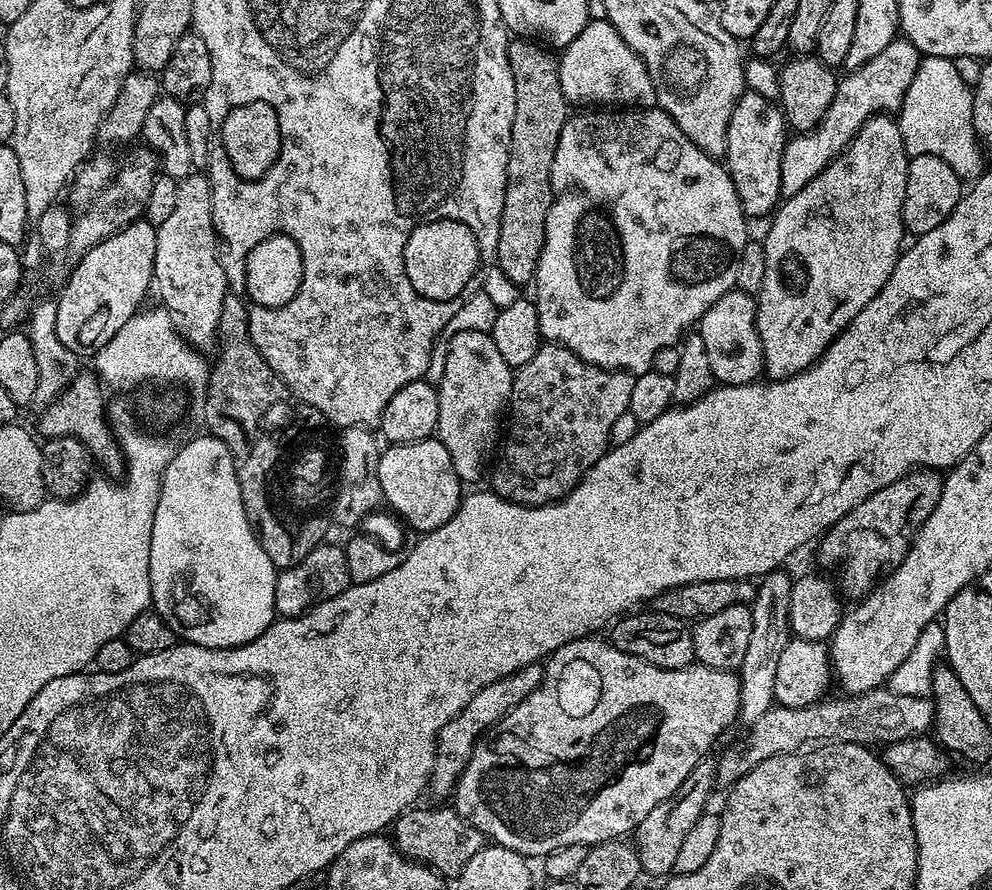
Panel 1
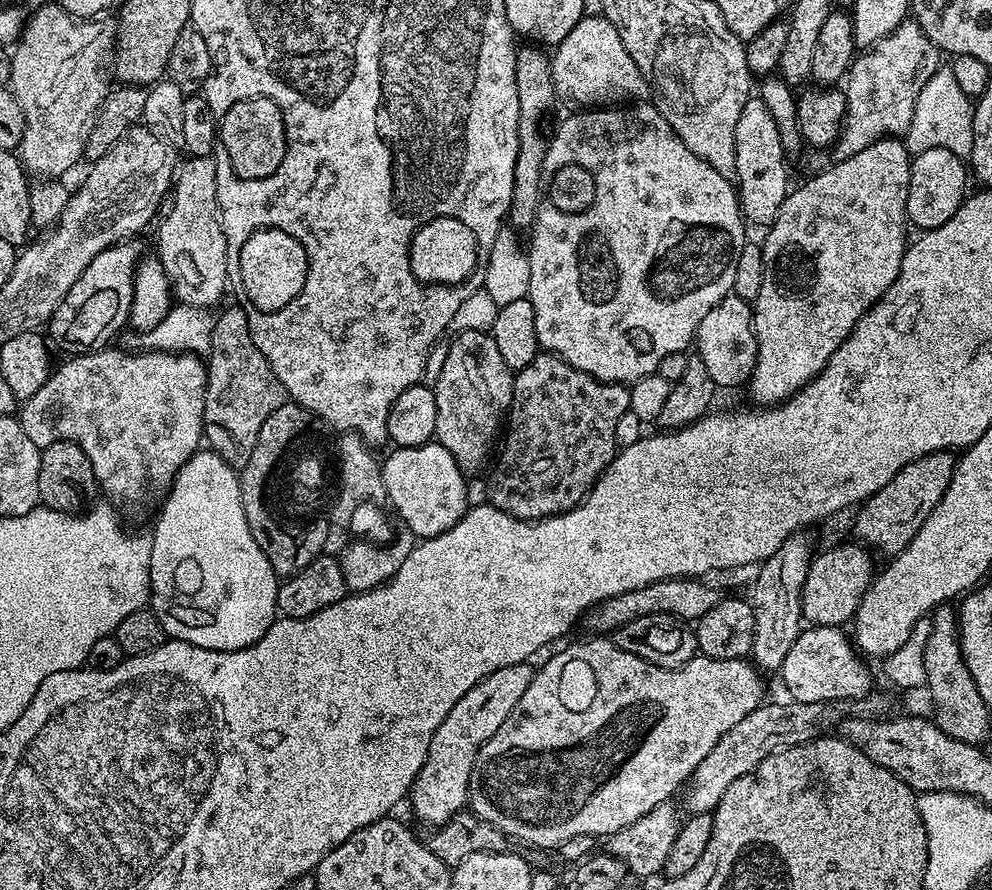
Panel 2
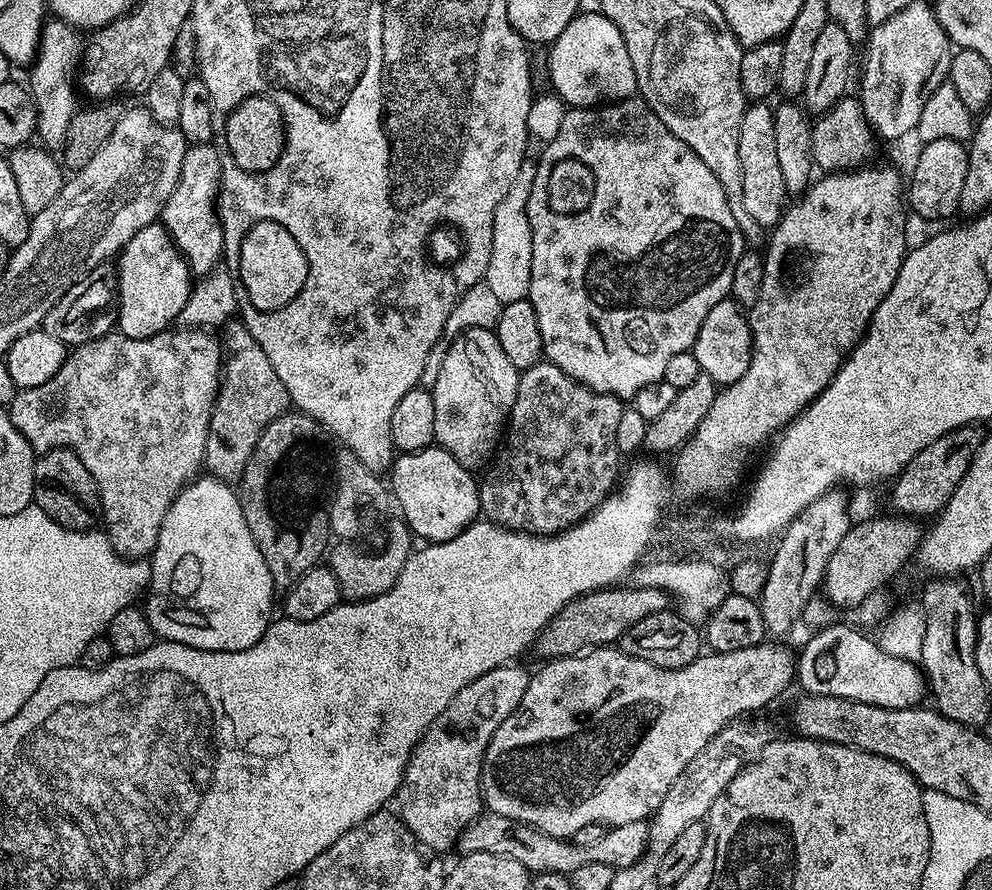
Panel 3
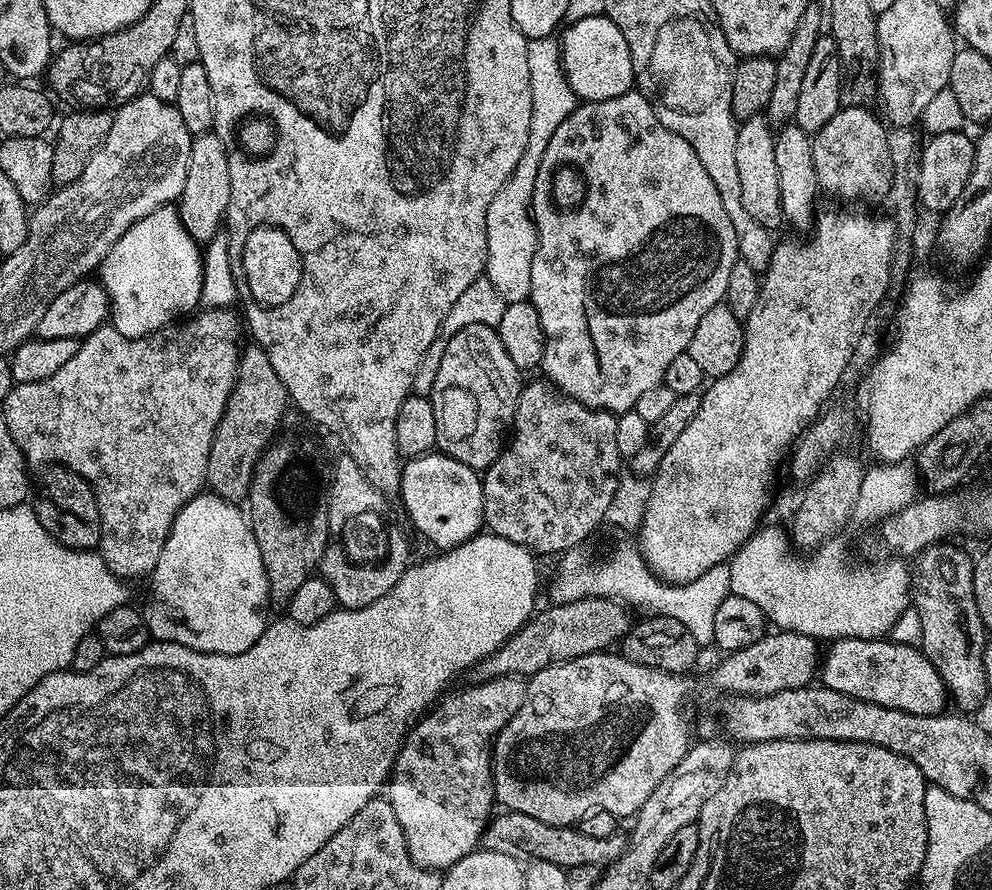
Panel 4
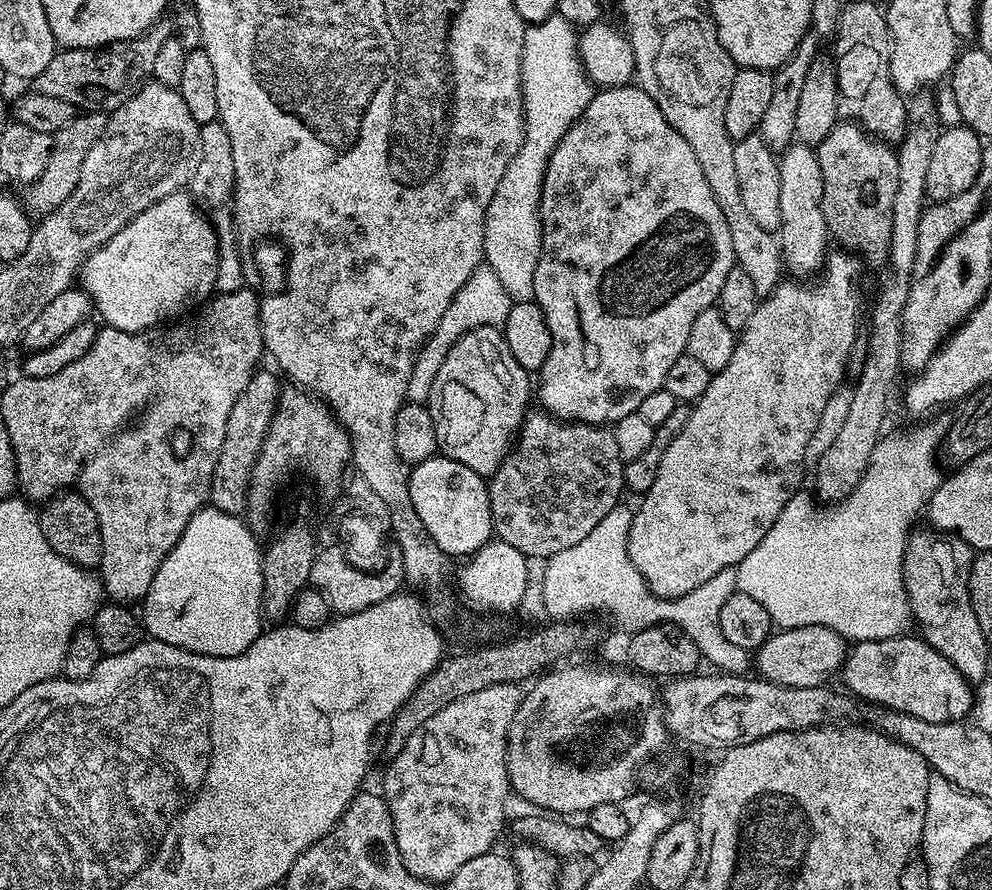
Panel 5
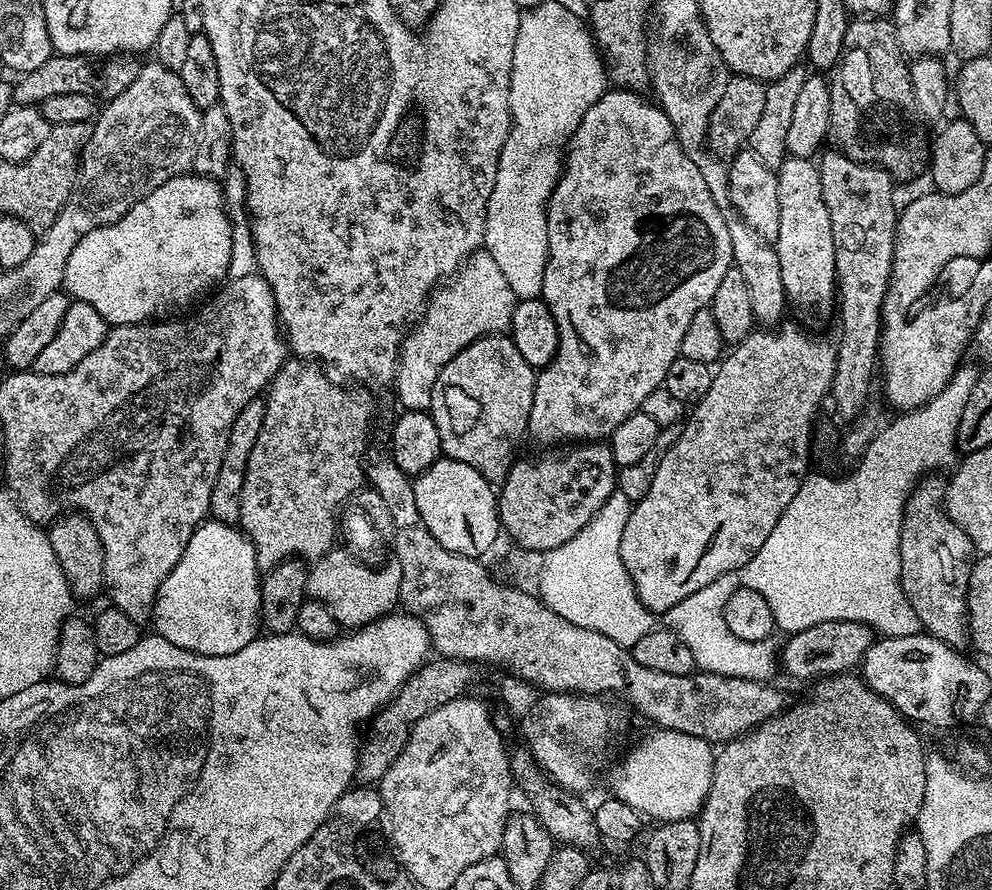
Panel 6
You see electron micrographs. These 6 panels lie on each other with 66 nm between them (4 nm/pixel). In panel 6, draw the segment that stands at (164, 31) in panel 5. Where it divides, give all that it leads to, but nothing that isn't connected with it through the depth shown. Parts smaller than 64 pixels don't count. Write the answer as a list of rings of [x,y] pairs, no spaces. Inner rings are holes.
[[[53,54],[36,70],[30,70],[15,81],[12,99],[20,106],[40,106],[44,100],[58,94],[84,94],[107,102],[118,98],[134,78],[138,78],[141,61],[132,54],[117,54],[103,60],[91,56],[62,56]]]

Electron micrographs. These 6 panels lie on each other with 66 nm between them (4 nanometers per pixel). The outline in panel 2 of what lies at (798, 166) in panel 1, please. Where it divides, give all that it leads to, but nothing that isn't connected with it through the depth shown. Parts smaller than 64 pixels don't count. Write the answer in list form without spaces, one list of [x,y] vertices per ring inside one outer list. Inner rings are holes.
[[[912,18],[903,20],[893,32],[886,34],[886,38],[882,38],[871,48],[861,51],[853,59],[852,67],[846,73],[846,83],[842,88],[846,98],[844,126],[840,129],[840,135],[837,136],[835,144],[831,145],[831,159],[845,160],[858,154],[858,150],[870,146],[876,140],[903,137],[910,126],[910,118],[914,116],[914,102],[918,102],[920,88],[926,86],[926,82],[930,82],[933,74],[942,67],[940,59],[942,59],[940,49],[934,42],[930,42],[930,38],[926,38],[926,34]]]

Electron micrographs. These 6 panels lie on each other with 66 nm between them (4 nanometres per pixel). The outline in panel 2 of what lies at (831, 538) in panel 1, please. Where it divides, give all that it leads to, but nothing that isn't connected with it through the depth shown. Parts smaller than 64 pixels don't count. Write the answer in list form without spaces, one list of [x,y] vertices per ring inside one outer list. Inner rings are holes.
[[[945,450],[931,452],[902,466],[902,470],[898,470],[898,474],[894,474],[894,478],[882,486],[882,490],[859,505],[855,539],[871,546],[877,553],[885,552],[888,558],[908,547],[914,534],[918,534],[922,522],[930,518],[934,506],[942,502],[942,494],[946,494],[946,486],[950,486],[956,461],[957,457],[951,451]]]

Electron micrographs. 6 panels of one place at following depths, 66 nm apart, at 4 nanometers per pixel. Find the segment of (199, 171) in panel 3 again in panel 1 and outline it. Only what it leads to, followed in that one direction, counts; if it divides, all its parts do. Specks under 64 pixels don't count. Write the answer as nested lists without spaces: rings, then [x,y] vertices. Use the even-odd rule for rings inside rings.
[[[204,174],[185,176],[175,187],[172,209],[156,229],[154,292],[160,295],[159,303],[178,318],[184,339],[197,352],[208,354],[217,347],[222,302],[230,292],[212,221],[212,187]]]

